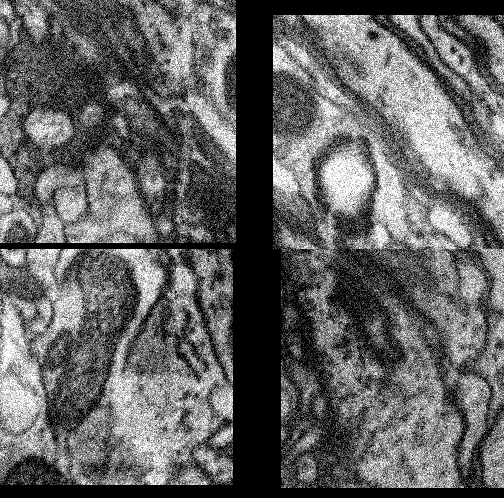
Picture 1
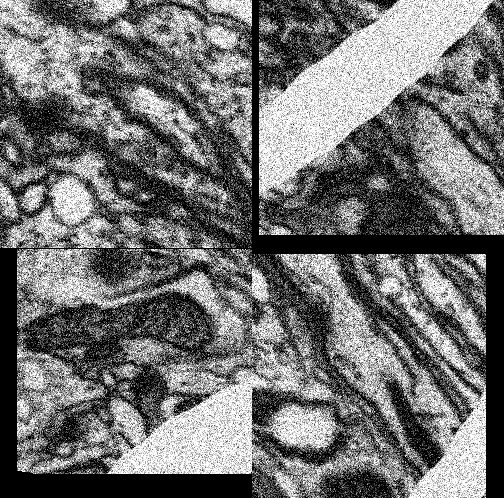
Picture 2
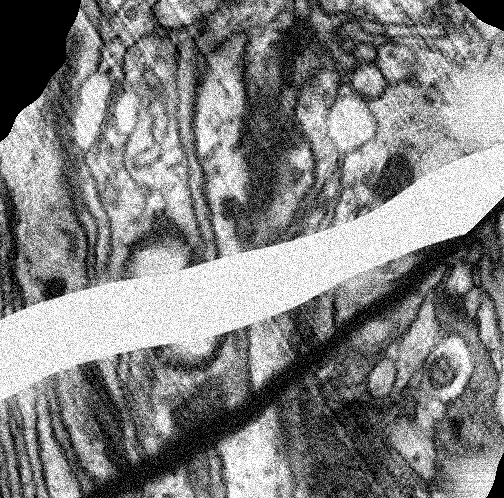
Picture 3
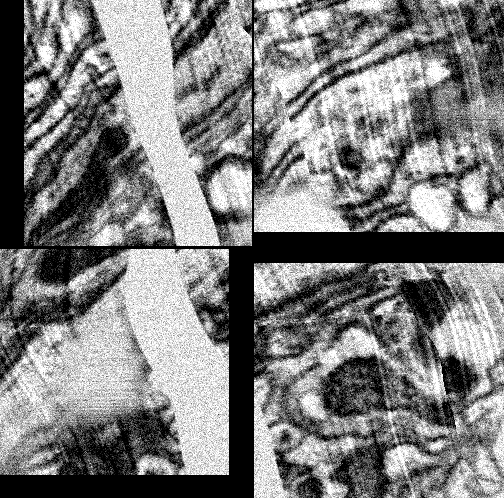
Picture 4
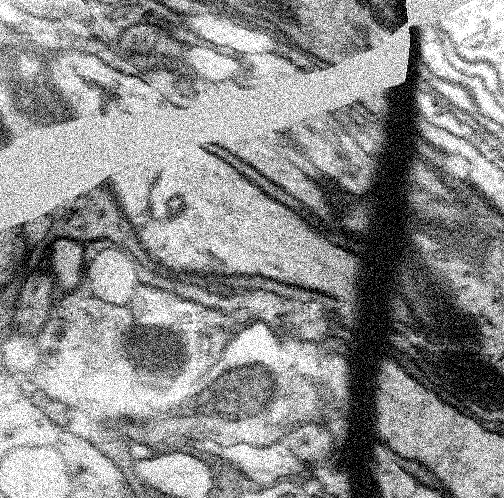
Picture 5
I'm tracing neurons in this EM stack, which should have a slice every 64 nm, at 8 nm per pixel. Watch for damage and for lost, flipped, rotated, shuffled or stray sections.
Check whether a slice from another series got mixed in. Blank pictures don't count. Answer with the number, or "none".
none

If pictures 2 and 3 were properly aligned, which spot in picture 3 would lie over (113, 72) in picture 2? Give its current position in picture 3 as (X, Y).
(216, 62)

